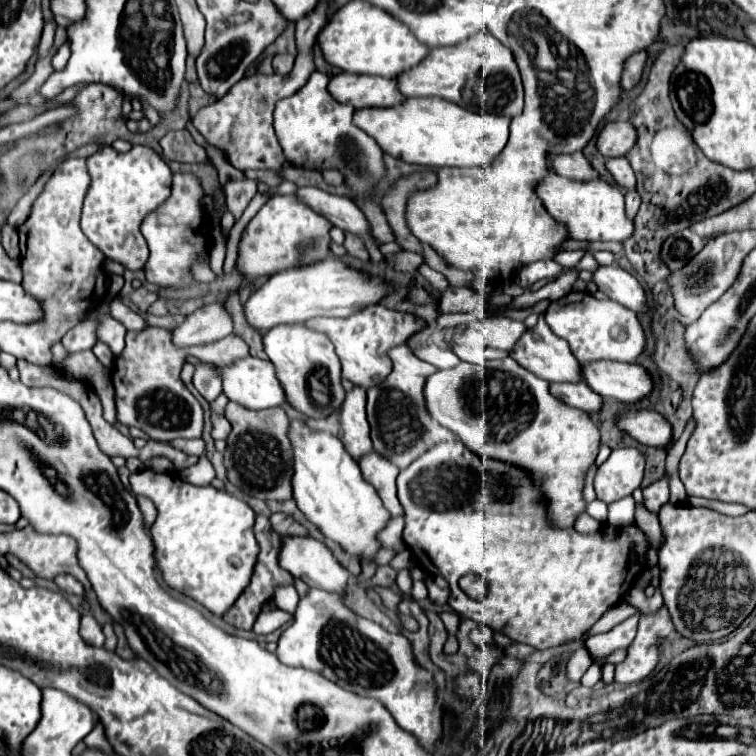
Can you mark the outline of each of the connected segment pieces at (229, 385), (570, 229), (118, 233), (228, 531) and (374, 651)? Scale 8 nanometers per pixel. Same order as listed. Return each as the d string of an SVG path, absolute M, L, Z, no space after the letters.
M247 356L247 358L235 360L231 366L215 366L215 372L221 378L223 394L231 402L237 402L249 410L263 410L263 408L273 408L273 406L285 404L281 384L277 382L277 376L275 376L275 366L269 360Z
M557 174L545 176L537 186L535 194L543 202L545 210L565 226L567 236L573 240L617 240L623 242L633 234L633 220L625 218L625 202L619 188L607 184L601 178L577 182Z
M111 146L99 148L87 158L91 176L85 194L81 228L105 258L121 262L127 270L137 272L145 266L149 250L141 236L141 222L171 196L171 170L165 160L149 146L133 146L125 154L117 154Z
M139 470L129 476L133 494L143 494L153 500L157 518L151 526L151 538L155 544L157 568L165 584L205 606L209 612L223 616L249 584L253 566L257 562L257 540L253 540L255 512L239 498L217 490L213 486L191 486L177 478L177 474L157 474L153 470Z
M313 588L299 600L295 622L281 634L275 654L283 664L309 668L345 690L377 698L403 730L415 734L425 750L431 750L441 734L441 714L437 710L433 676L415 664L409 640L357 616L341 604L335 592L319 592Z

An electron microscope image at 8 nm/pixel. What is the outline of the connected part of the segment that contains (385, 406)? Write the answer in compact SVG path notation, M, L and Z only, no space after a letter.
M395 346L389 354L393 360L393 372L385 378L385 382L367 390L367 420L371 426L373 450L403 470L435 444L459 438L435 422L425 404L425 380L437 372L437 368L417 358L409 346Z

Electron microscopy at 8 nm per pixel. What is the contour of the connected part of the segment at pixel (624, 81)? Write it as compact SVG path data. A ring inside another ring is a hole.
M637 52L625 60L623 74L621 74L621 88L623 90L631 90L641 80L645 60L647 60L647 52Z

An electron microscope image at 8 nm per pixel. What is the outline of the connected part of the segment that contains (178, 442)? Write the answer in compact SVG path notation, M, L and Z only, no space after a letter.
M175 438L173 442L169 442L173 448L185 452L185 454L195 454L195 456L203 456L205 452L205 442L201 438L197 440L185 440L185 438Z

